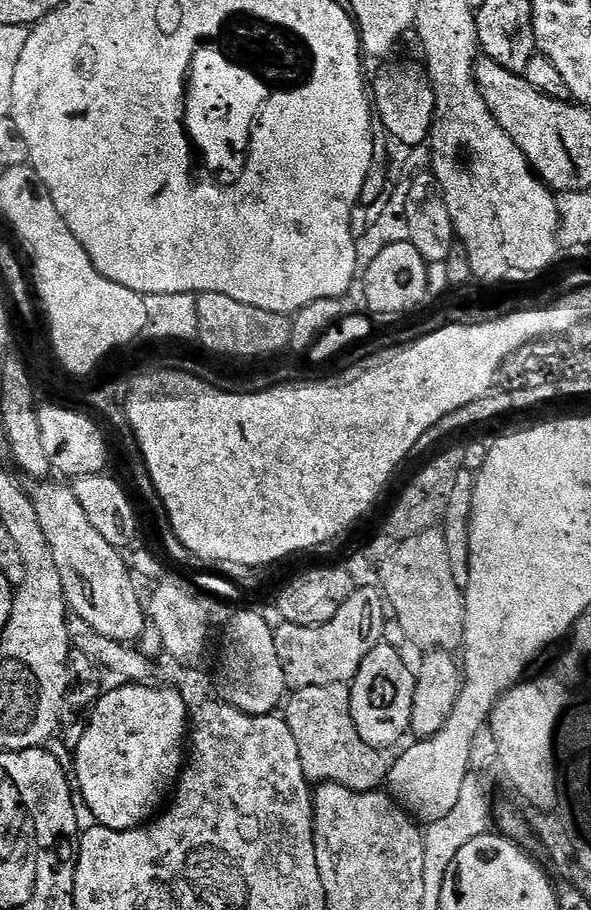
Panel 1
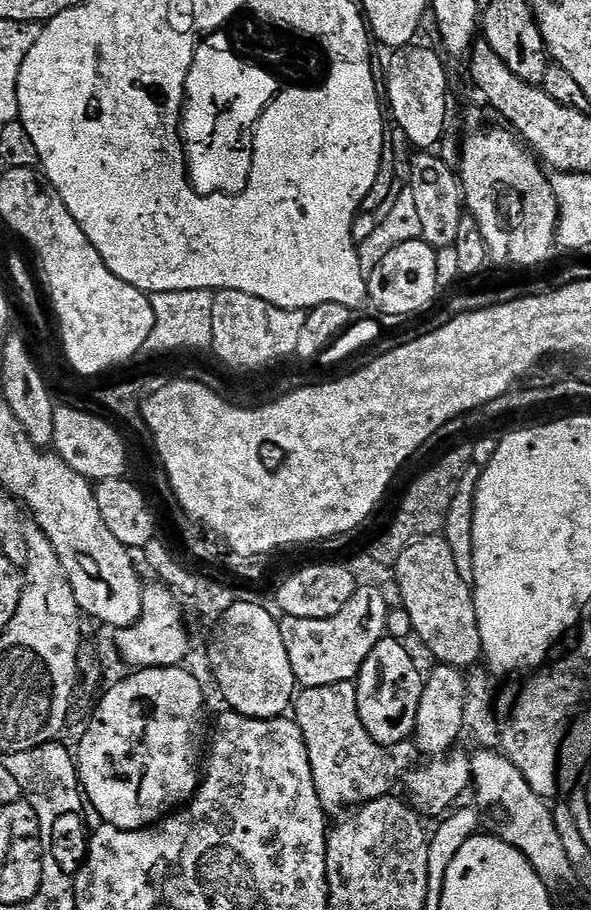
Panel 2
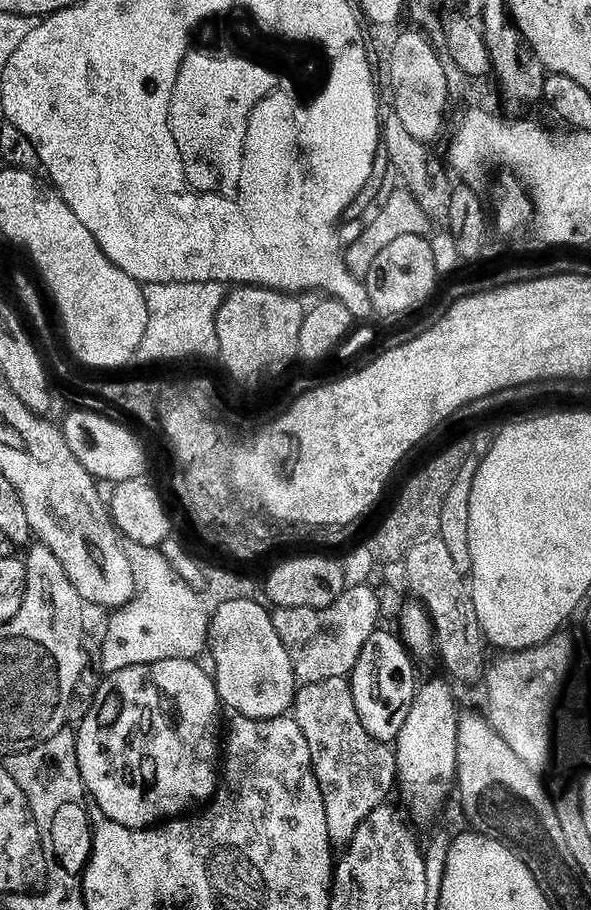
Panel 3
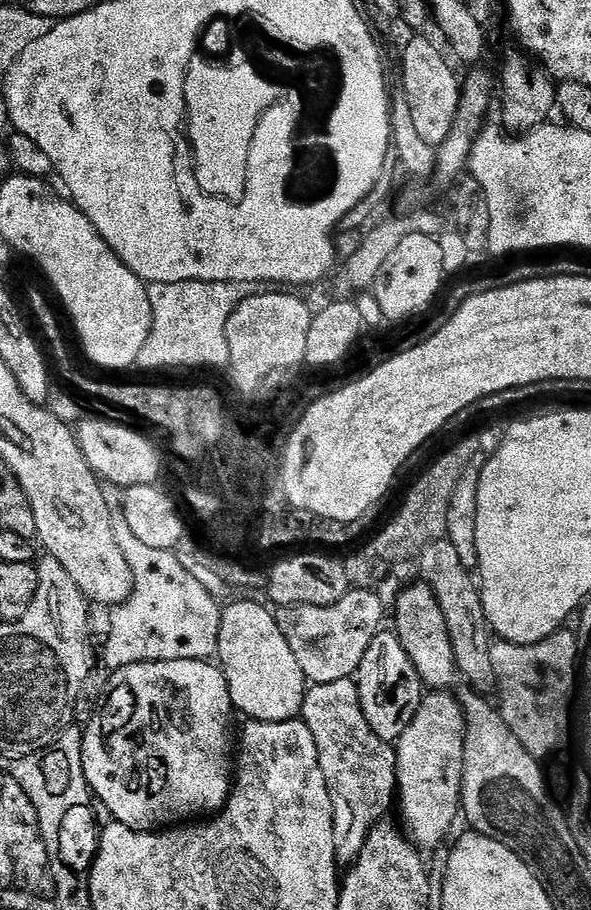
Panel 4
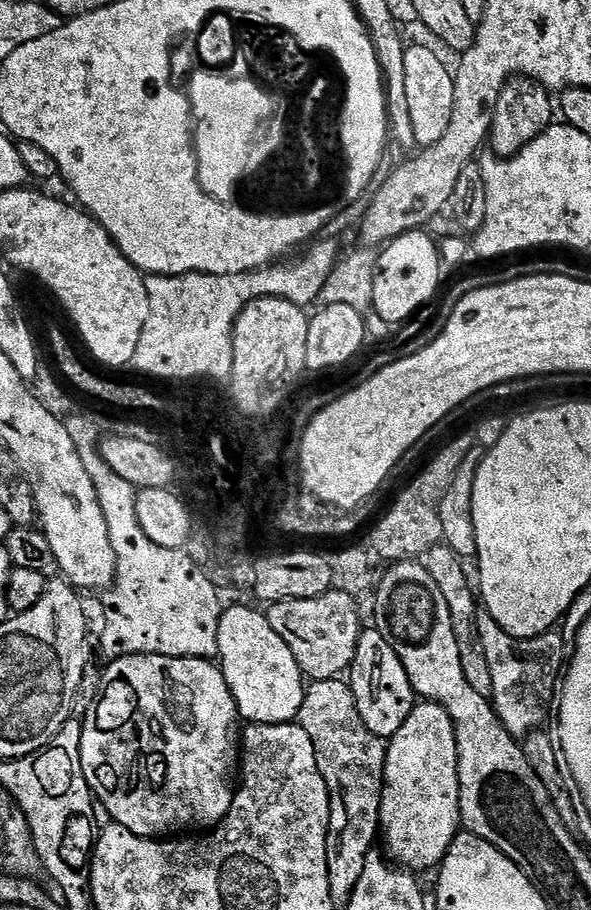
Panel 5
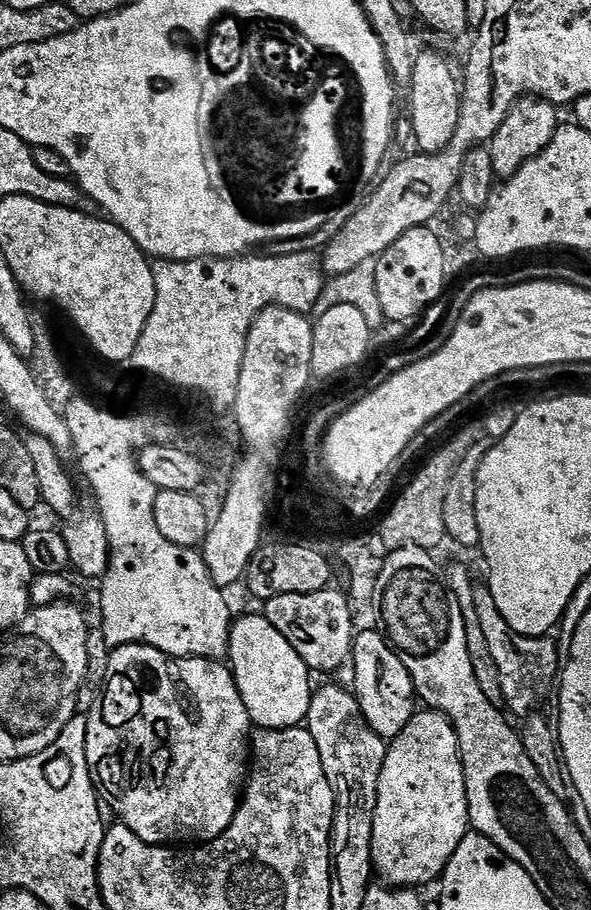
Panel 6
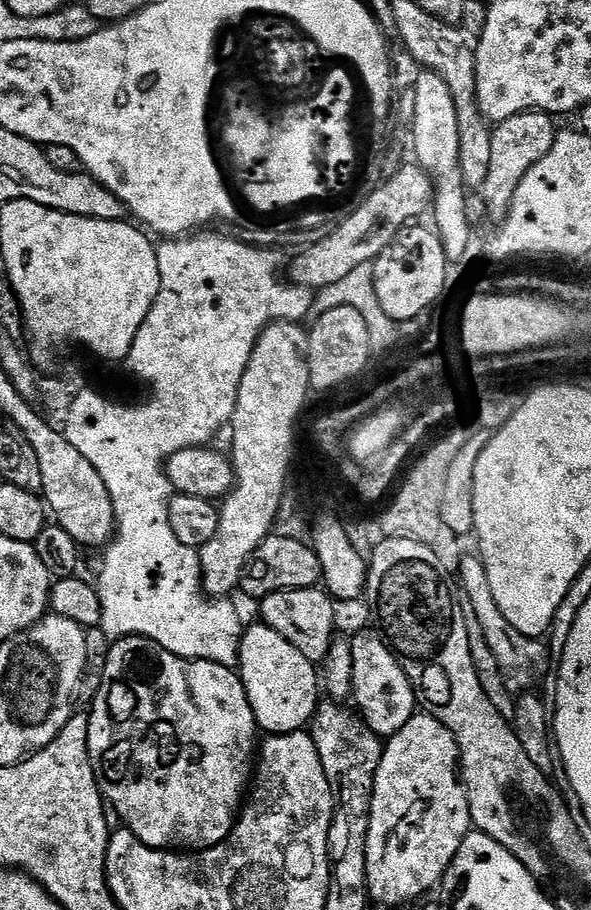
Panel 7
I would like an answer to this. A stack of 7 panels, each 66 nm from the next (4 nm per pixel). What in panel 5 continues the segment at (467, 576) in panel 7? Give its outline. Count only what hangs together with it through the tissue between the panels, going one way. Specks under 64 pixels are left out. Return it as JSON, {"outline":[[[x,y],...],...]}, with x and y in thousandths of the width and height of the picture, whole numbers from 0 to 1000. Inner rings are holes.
{"outline":[[[807,671],[805,691],[829,732],[829,768],[843,789],[856,798],[860,805],[885,811],[895,804],[919,801],[929,795],[920,778],[932,768],[941,738],[946,737],[949,711],[956,702],[946,693],[920,695],[895,703],[870,701],[836,684],[826,673]]]}

